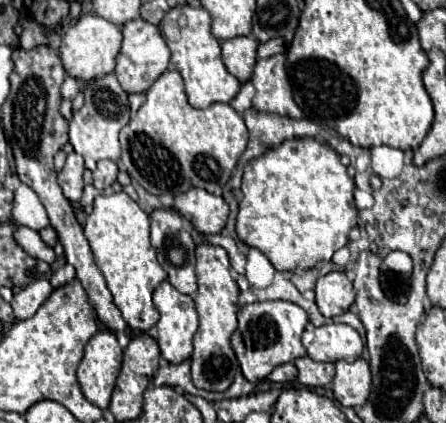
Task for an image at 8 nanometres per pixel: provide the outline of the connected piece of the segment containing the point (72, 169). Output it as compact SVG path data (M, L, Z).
M77 152L67 154L65 166L63 170L57 174L59 176L59 186L65 194L67 200L71 202L79 202L81 194L83 194L83 156L79 156Z

